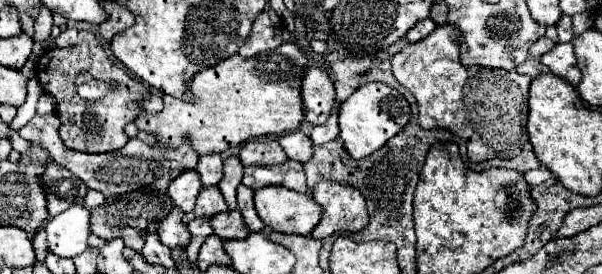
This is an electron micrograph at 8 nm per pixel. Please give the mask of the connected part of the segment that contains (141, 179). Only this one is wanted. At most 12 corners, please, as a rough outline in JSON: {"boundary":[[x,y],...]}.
{"boundary":[[55,113],[19,135],[105,197],[165,191],[199,155],[129,139],[103,153],[67,149]]}

